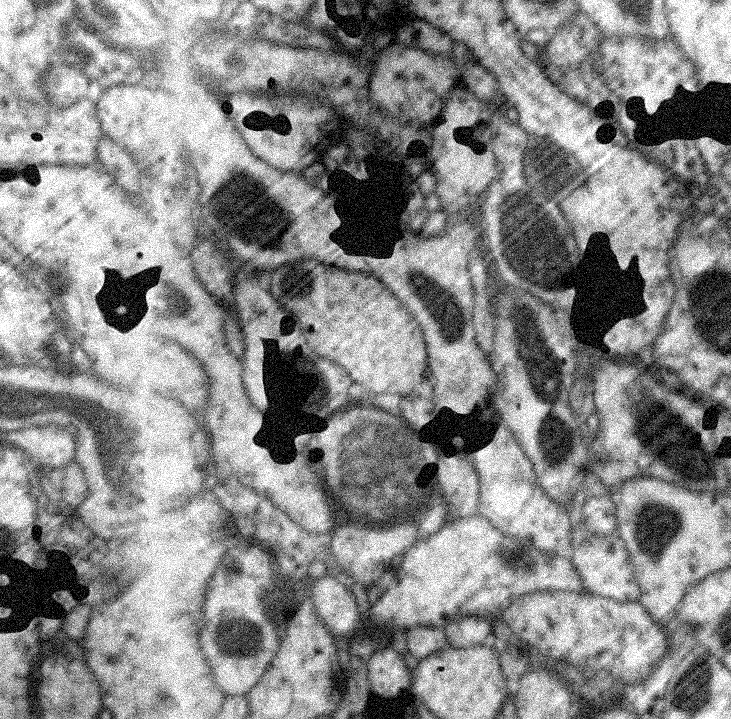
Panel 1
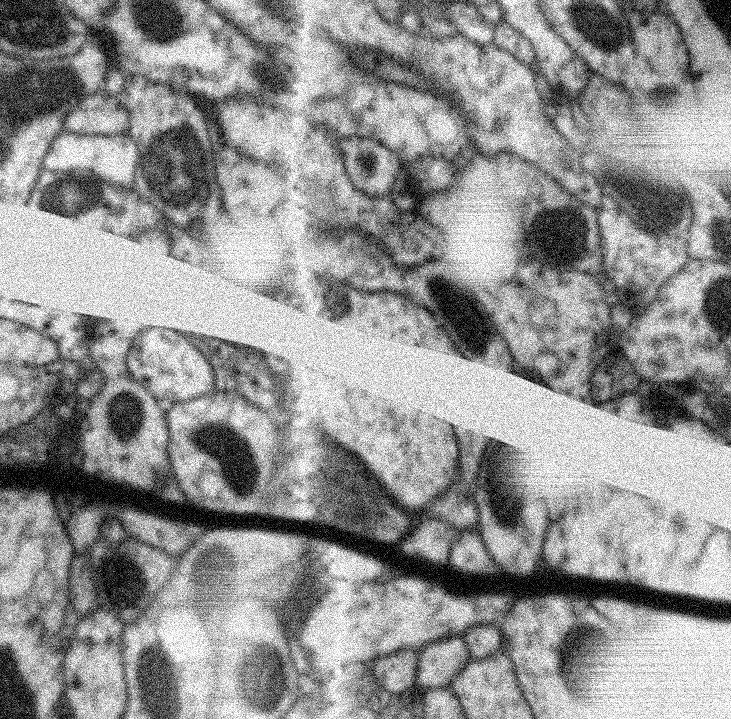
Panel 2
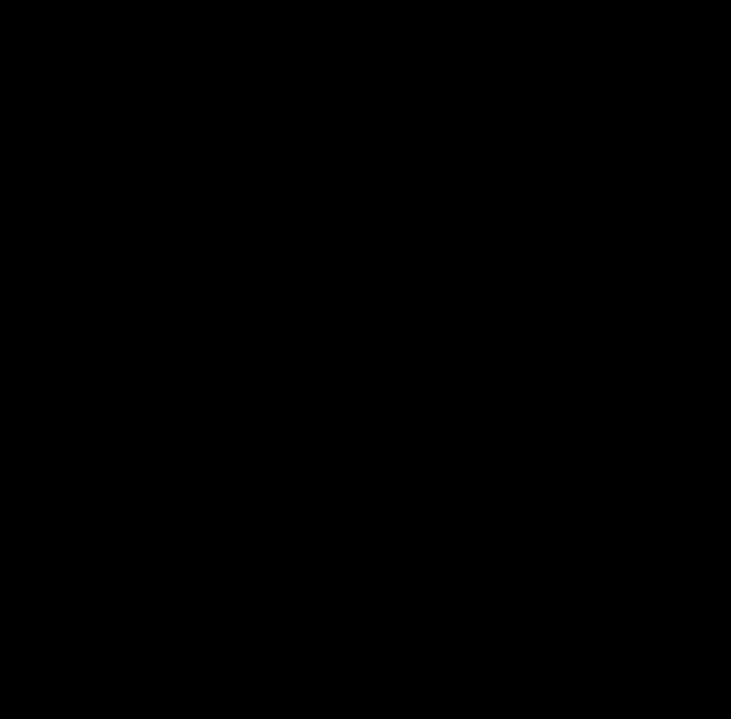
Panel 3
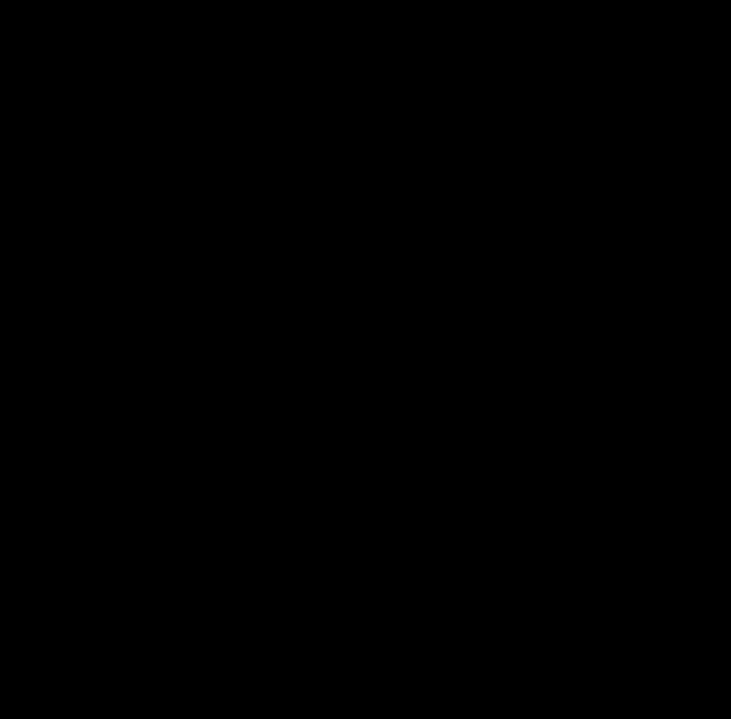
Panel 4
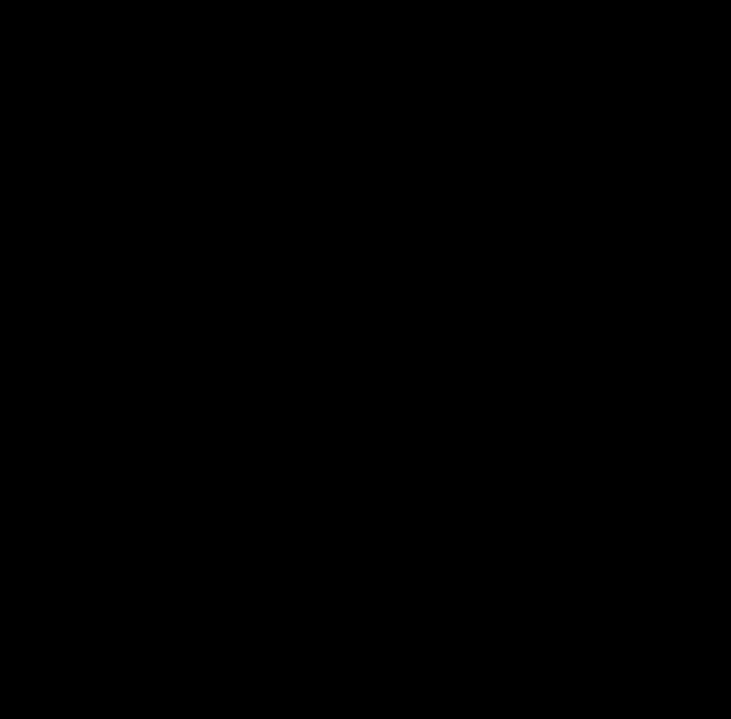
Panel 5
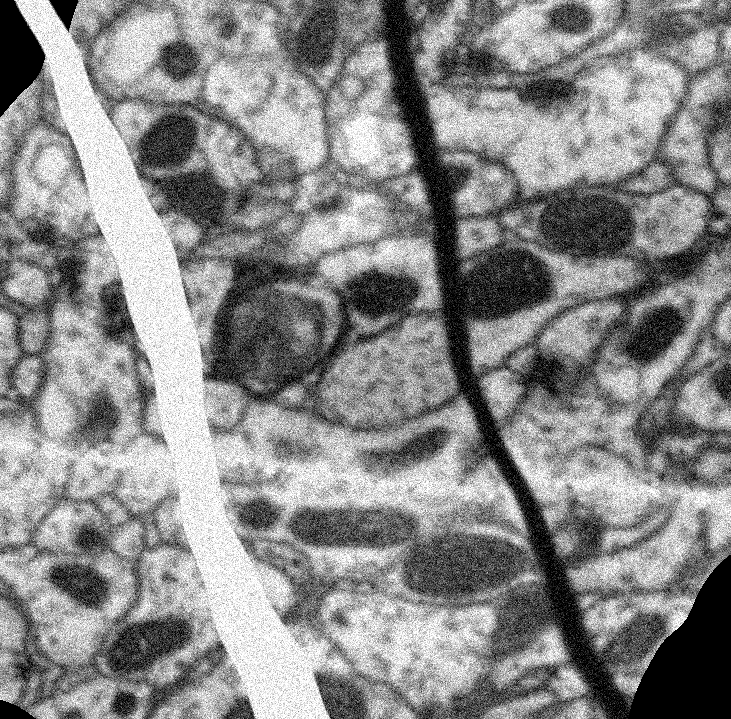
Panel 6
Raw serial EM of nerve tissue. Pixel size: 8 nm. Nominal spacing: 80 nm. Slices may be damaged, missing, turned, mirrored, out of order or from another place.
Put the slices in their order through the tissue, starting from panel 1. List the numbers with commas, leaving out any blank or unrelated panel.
1, 6, 2

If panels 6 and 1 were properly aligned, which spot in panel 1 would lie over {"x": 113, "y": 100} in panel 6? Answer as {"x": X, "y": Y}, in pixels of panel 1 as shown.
{"x": 221, "y": 702}

